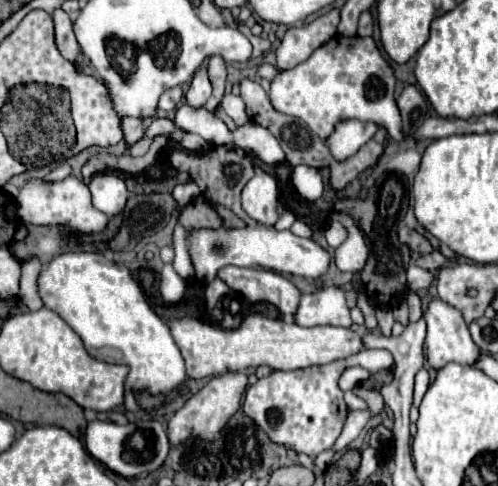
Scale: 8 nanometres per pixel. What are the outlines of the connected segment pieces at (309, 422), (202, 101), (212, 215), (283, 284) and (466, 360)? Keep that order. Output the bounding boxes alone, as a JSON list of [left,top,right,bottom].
[[242,349,394,457],[186,67,212,107],[178,195,222,231],[218,267,300,317],[424,299,480,371]]

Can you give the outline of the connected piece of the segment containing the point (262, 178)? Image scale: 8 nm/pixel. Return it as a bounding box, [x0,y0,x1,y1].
[242,169,278,227]

